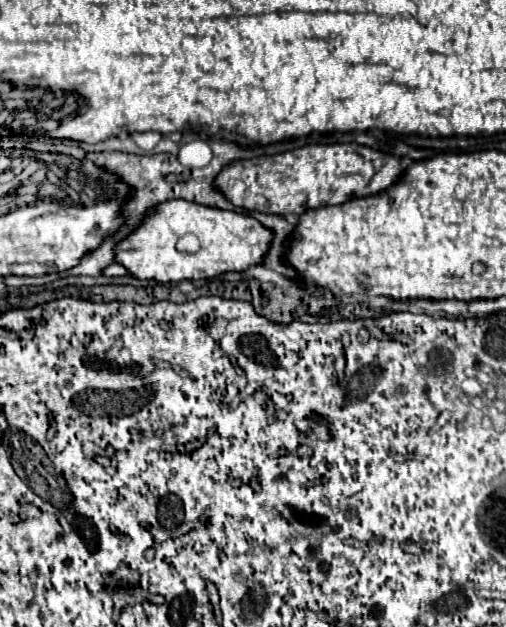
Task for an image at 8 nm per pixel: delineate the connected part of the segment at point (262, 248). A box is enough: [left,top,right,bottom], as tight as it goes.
[116,200,274,284]

